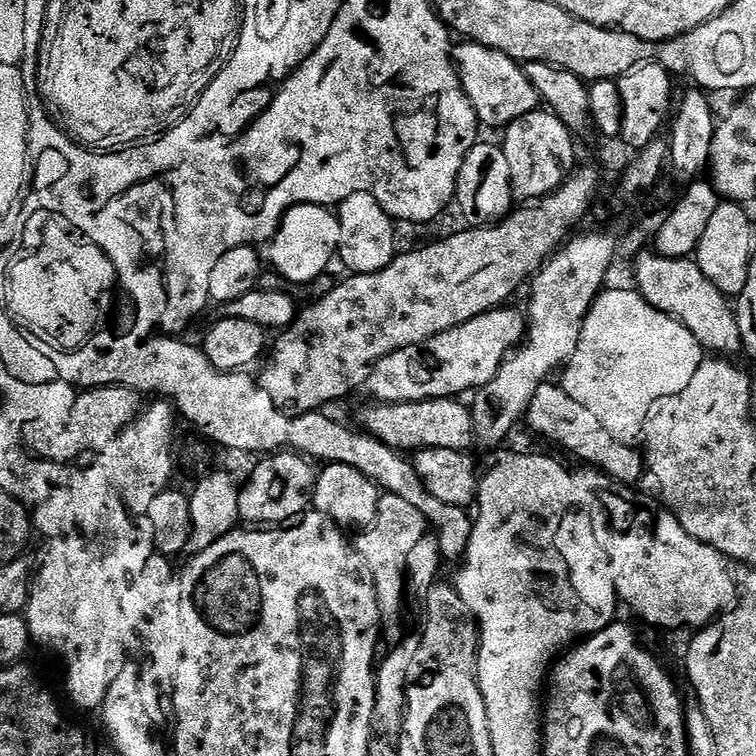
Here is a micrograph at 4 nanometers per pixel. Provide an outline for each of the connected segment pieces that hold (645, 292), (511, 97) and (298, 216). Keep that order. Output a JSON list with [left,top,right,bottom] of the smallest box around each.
[[634,250,743,356],[454,42,541,130],[270,204,338,286]]

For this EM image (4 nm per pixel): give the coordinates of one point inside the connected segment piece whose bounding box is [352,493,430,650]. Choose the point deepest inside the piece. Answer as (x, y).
(397, 527)

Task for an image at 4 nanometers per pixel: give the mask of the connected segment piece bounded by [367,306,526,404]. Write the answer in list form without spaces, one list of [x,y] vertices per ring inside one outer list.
[[[501,306],[486,314],[478,314],[478,318],[462,322],[462,326],[454,326],[442,334],[434,334],[434,338],[426,338],[426,342],[406,346],[373,364],[367,373],[368,392],[373,396],[373,401],[382,404],[418,403],[423,400],[463,397],[463,392],[471,393],[487,386],[497,374],[500,364],[520,347],[525,331],[525,313],[515,312],[512,306]]]

